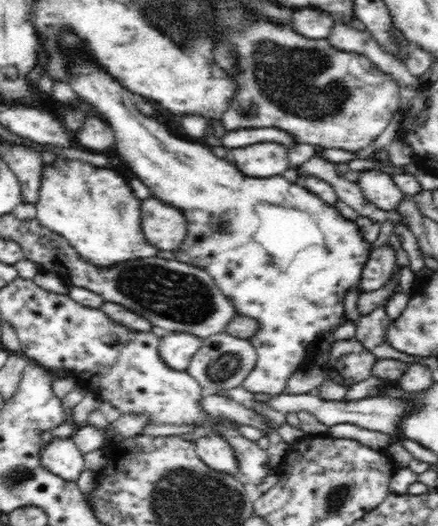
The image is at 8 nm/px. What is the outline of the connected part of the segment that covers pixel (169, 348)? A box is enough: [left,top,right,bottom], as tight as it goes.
[159,332,202,371]

